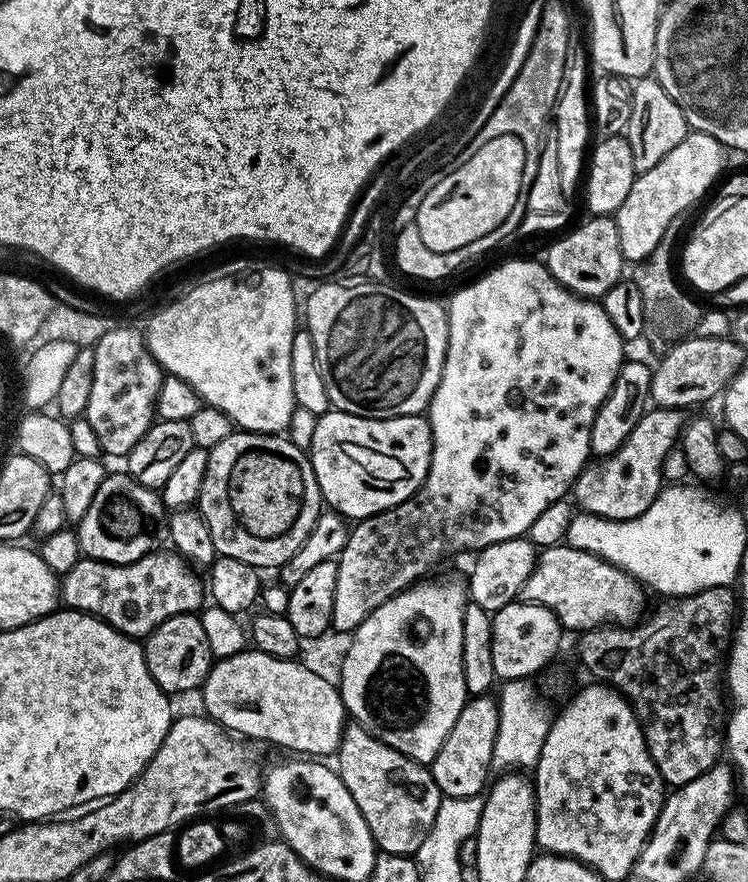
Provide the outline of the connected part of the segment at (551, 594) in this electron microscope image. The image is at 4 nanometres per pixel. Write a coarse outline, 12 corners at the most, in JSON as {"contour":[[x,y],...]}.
{"contour":[[541,551],[518,598],[563,629],[631,626],[643,585],[592,552]]}

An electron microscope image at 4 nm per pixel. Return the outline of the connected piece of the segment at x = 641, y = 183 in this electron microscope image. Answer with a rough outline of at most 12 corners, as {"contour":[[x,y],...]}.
{"contour":[[688,136],[639,173],[614,213],[639,262],[721,179],[724,145]]}

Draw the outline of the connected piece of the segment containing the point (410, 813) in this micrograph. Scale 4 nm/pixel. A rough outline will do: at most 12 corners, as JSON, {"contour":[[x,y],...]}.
{"contour":[[355,722],[335,760],[377,849],[415,857],[442,799],[431,767]]}

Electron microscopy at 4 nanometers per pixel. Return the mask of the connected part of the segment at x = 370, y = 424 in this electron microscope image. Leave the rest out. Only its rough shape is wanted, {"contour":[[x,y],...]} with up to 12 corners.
{"contour":[[427,415],[316,417],[320,499],[359,522],[426,482]]}

